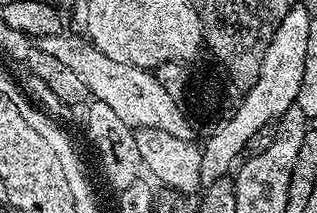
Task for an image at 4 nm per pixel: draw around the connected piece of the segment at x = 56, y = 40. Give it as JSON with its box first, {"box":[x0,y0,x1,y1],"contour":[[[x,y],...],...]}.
{"box":[35,31,193,140],"contour":[[[65,31],[58,35],[46,35],[35,38],[35,48],[54,55],[58,60],[72,69],[86,83],[89,94],[95,100],[106,103],[133,131],[137,129],[157,129],[175,135],[178,139],[193,140],[192,125],[188,122],[189,114],[178,107],[171,98],[170,91],[162,83],[158,83],[155,72],[139,69],[130,63],[117,63],[116,60],[102,55],[87,36],[71,37]]]}

